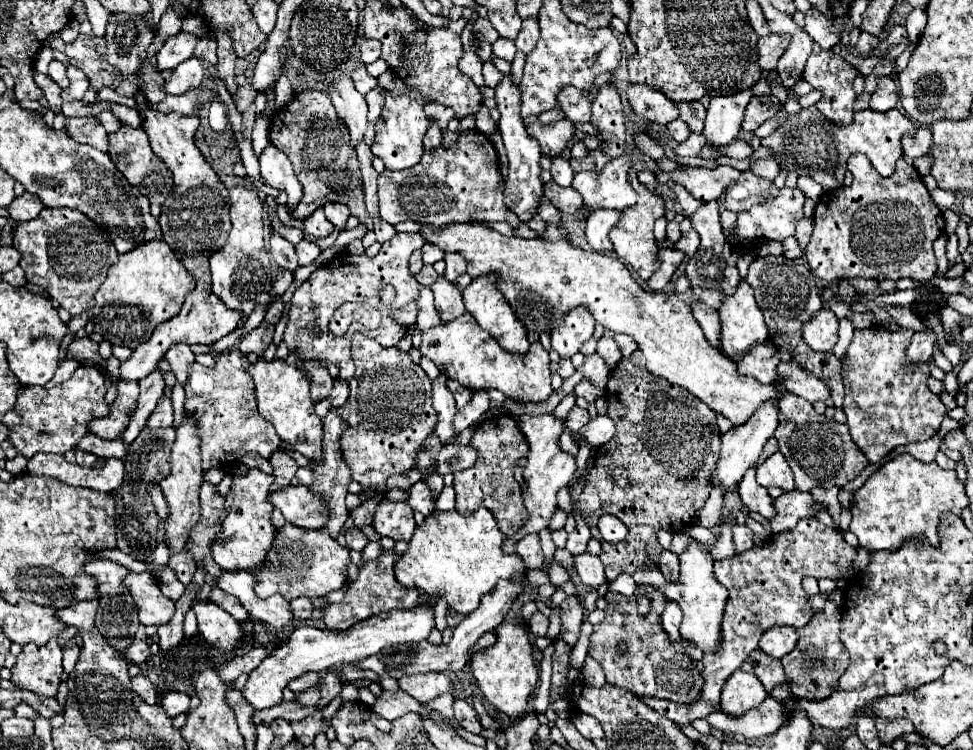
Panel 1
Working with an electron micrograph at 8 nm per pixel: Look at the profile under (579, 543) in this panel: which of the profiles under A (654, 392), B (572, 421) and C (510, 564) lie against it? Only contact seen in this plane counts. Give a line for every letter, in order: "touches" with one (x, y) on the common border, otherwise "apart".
A: touches (583, 519)
B: apart
C: apart

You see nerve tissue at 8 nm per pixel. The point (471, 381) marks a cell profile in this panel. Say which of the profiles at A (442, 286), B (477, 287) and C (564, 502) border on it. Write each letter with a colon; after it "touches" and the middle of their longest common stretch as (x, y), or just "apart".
A: touches (454, 318)
B: touches (494, 338)
C: apart

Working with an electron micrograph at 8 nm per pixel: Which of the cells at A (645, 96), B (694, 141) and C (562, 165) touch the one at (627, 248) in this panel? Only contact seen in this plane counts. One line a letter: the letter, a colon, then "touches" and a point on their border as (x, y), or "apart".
A: apart
B: apart
C: apart

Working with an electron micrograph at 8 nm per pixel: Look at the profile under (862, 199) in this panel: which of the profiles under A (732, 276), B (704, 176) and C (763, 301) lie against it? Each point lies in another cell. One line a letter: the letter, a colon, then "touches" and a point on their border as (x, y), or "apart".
A: apart
B: apart
C: touches (811, 271)

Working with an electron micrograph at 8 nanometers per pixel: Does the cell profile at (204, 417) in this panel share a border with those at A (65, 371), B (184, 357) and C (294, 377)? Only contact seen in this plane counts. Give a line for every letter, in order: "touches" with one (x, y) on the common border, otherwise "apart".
A: apart
B: touches (188, 372)
C: touches (257, 406)

